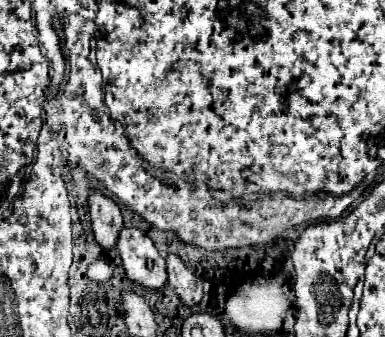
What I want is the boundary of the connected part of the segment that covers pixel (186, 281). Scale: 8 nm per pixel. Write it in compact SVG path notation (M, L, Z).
M168 254L166 266L168 266L168 284L178 292L182 302L186 302L188 306L198 304L202 300L202 280L198 280L188 270L188 266L178 254Z

